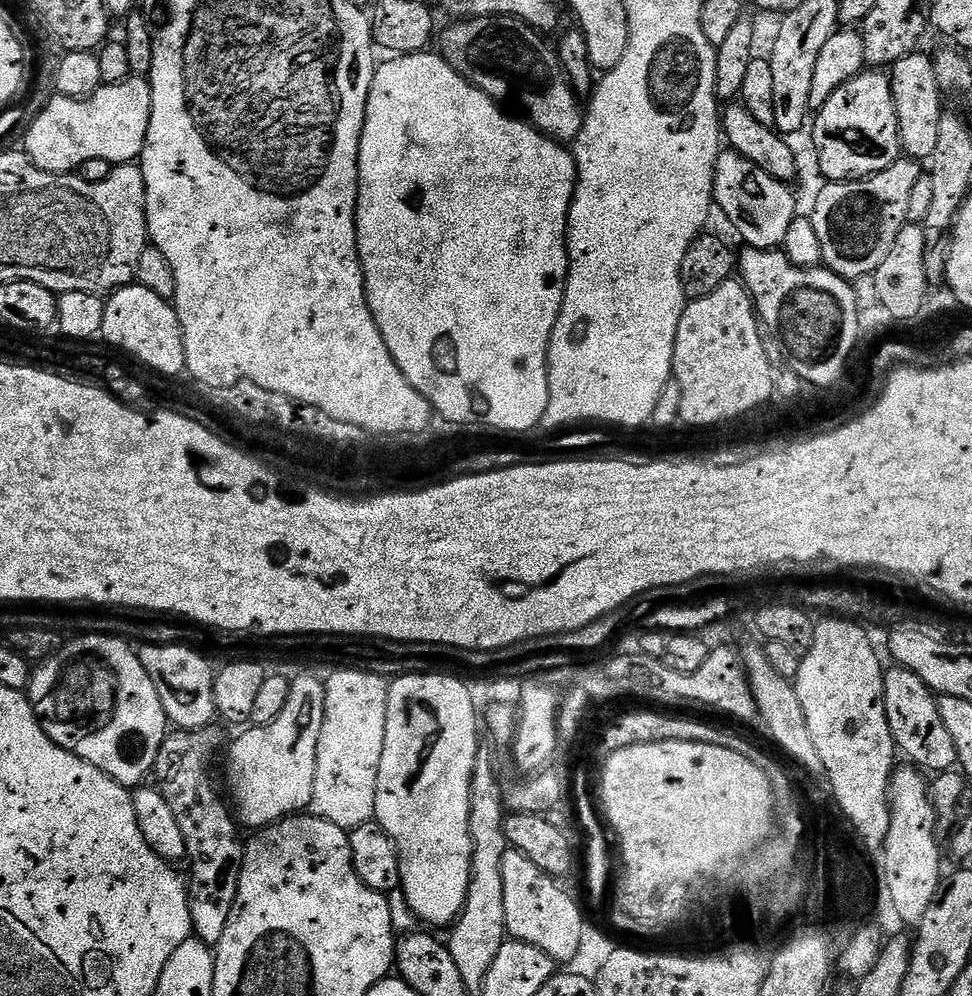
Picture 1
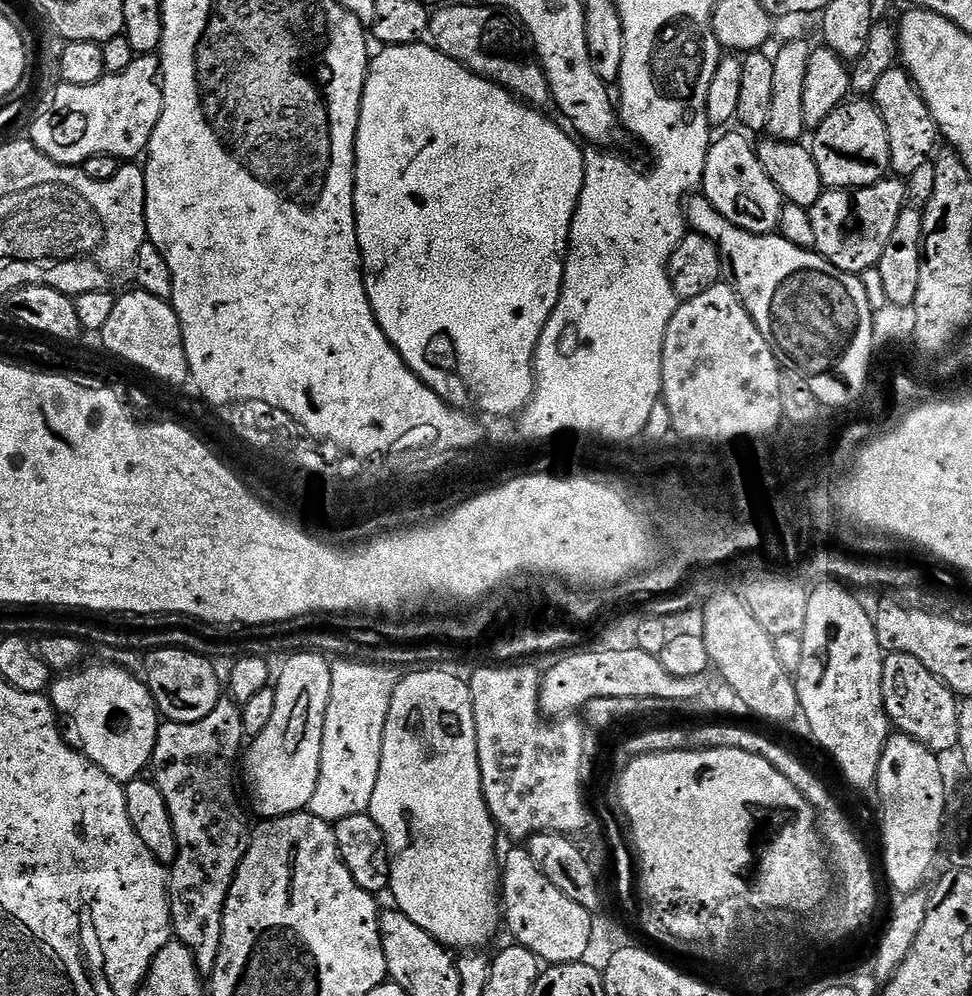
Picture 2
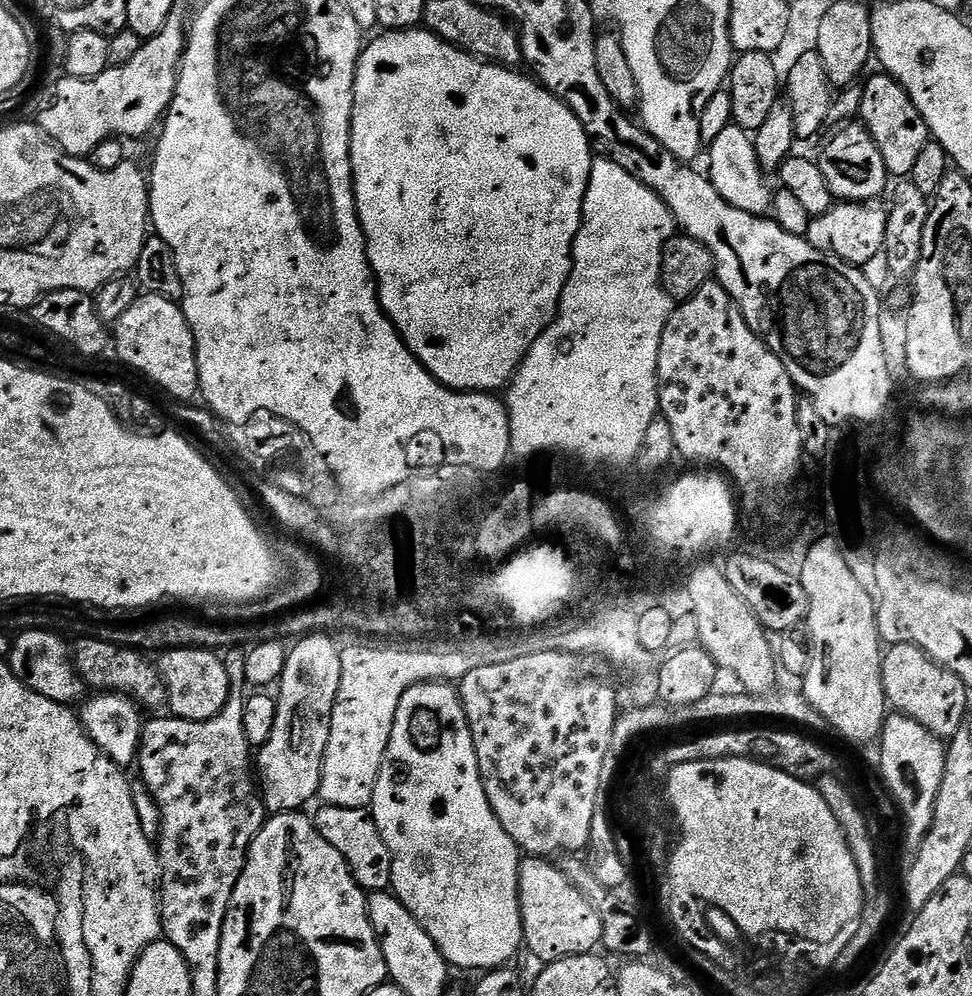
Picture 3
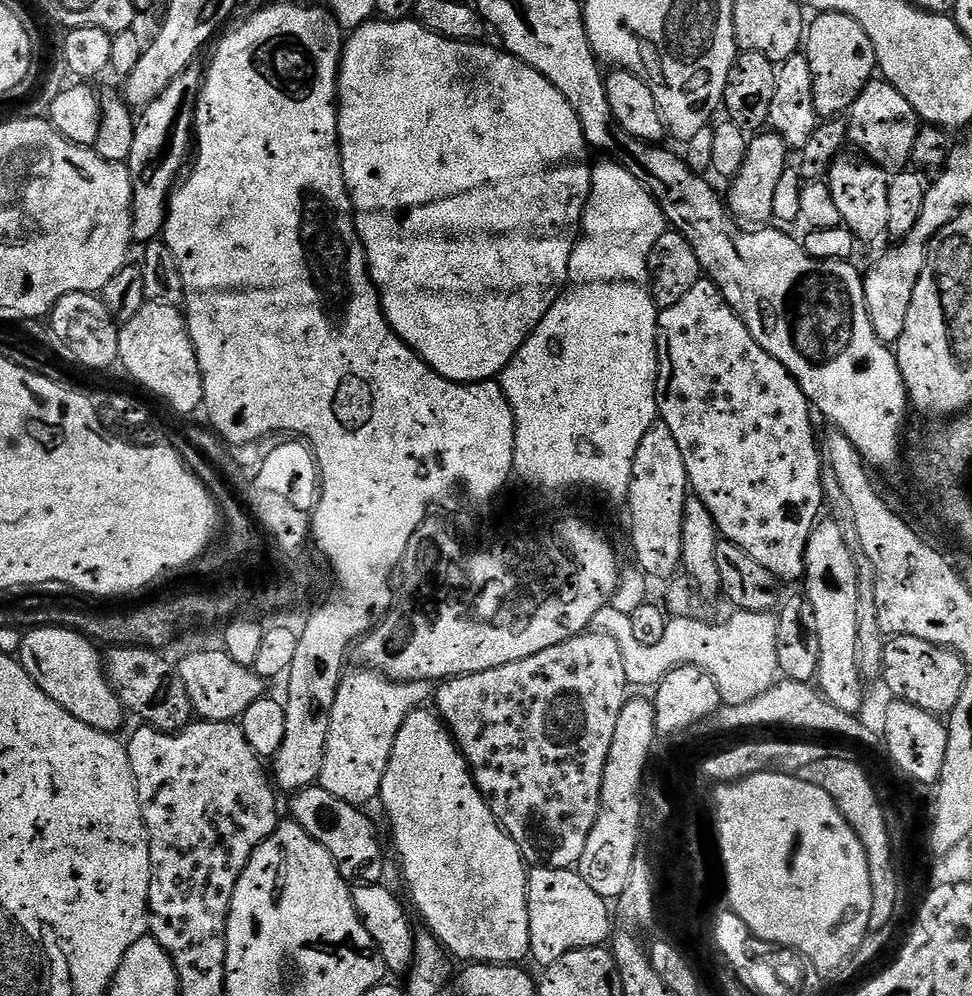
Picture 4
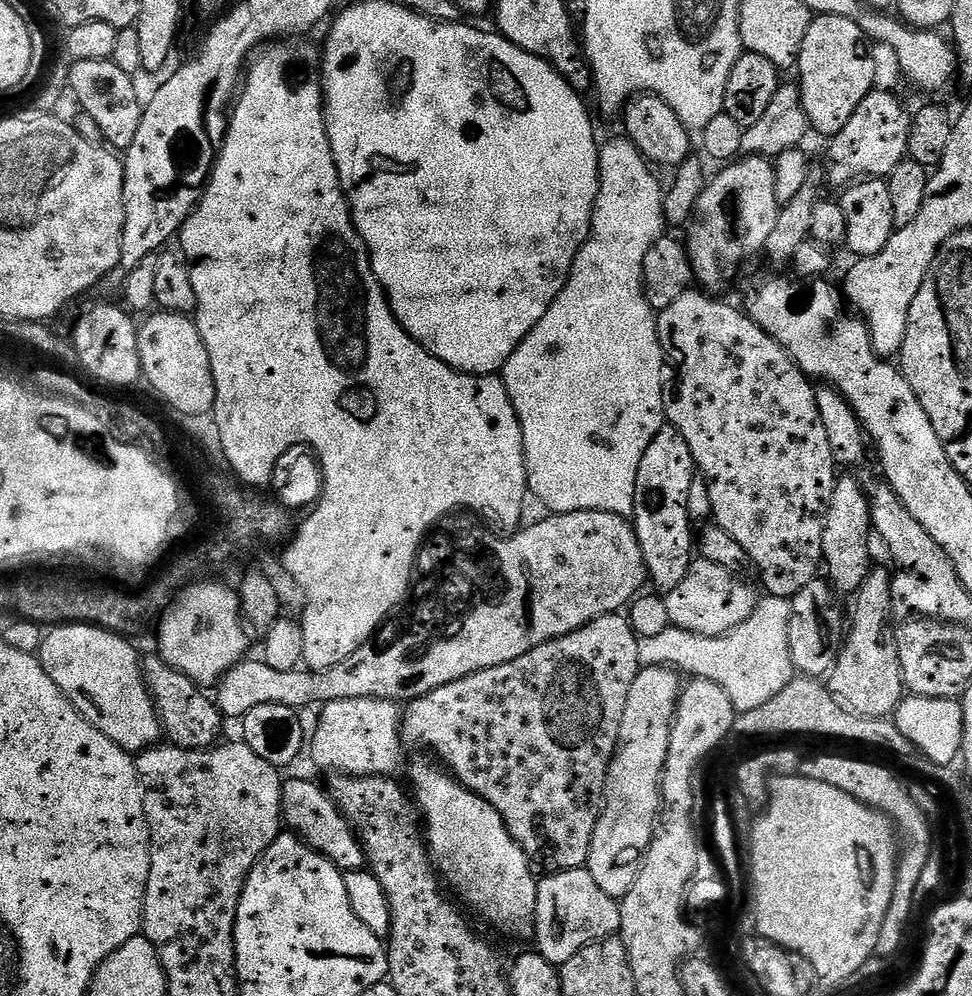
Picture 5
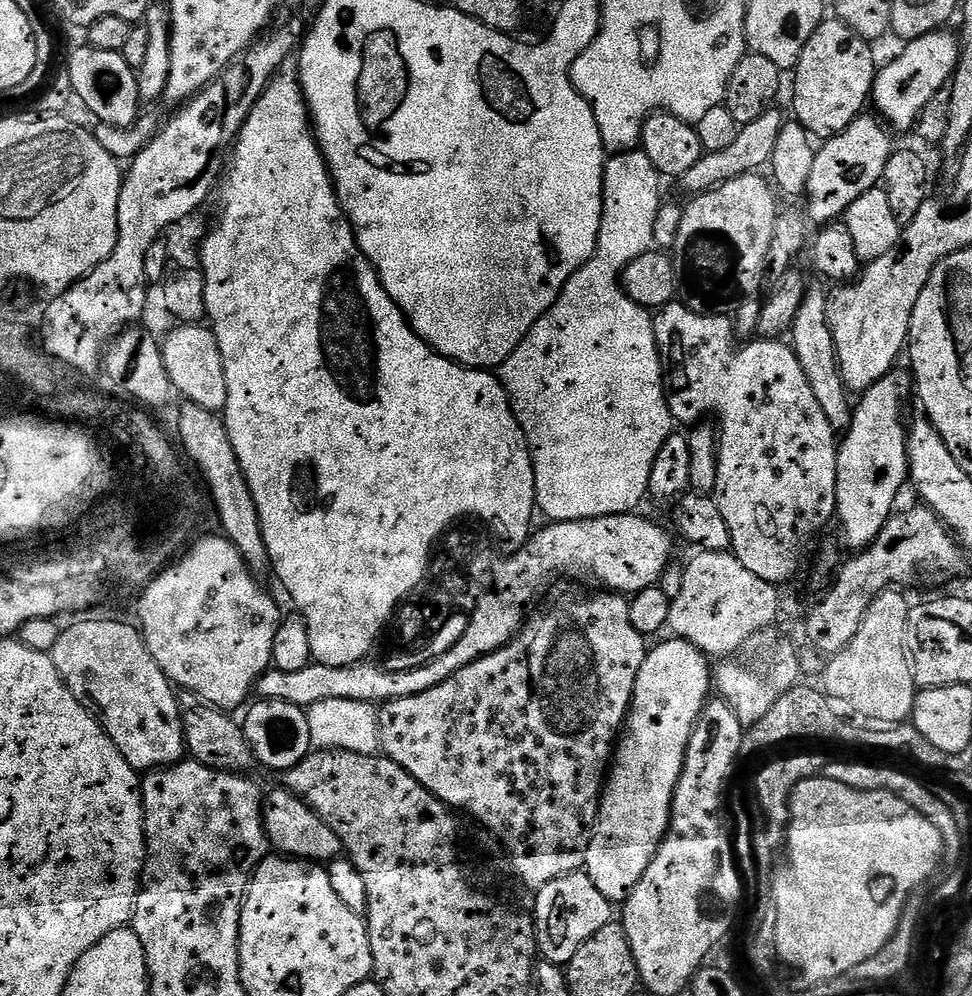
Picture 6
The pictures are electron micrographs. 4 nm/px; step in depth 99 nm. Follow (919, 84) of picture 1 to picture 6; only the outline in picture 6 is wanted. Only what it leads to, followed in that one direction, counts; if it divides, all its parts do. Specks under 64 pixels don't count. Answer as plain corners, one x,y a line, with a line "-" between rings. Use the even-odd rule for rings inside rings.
861,114
842,134
823,141
817,147
806,193
806,216
813,225
823,226
839,221
848,208
862,198
862,194
883,181
886,162
892,156
894,145
888,137
890,132
885,121
868,115

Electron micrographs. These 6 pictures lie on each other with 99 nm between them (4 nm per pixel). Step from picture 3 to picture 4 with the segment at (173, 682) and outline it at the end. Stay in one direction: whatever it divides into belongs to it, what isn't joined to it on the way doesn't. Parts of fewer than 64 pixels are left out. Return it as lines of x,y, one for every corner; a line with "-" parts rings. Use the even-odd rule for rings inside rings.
224,650
218,652
192,652
184,661
179,661
180,677
186,682
186,694
190,694
192,711
201,721
239,721
240,715
254,702
265,699
266,681
252,668
239,665

